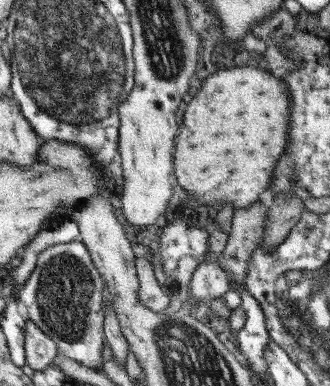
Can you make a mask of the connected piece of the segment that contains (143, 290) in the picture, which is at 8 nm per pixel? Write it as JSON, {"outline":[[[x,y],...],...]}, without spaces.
{"outline":[[[135,258],[134,267],[138,278],[137,300],[146,309],[159,313],[169,304],[170,295],[161,291],[155,277],[153,277],[152,265],[143,258]]]}

